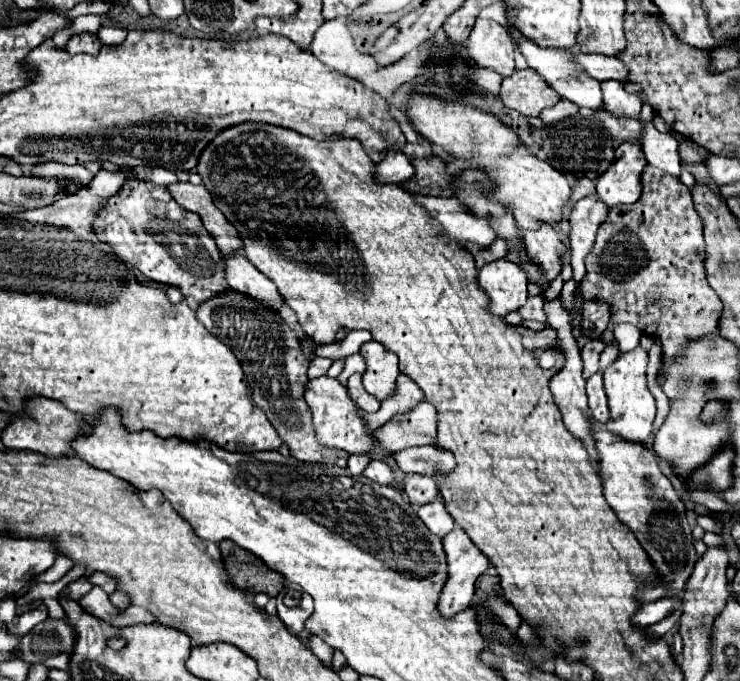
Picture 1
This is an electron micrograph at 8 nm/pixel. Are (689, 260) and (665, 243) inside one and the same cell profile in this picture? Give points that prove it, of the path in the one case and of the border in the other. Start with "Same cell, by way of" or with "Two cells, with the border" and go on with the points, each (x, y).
Same cell, by way of (680, 248)

